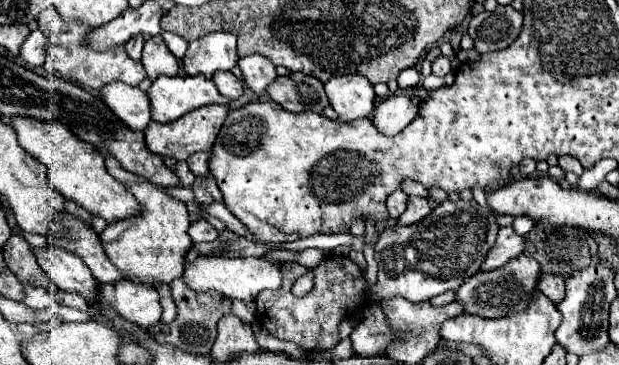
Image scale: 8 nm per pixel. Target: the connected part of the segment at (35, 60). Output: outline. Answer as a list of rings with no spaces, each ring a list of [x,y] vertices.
[[[38,28],[38,30],[30,32],[26,42],[22,44],[20,60],[28,68],[38,68],[44,64],[44,58],[46,58],[46,34]]]

